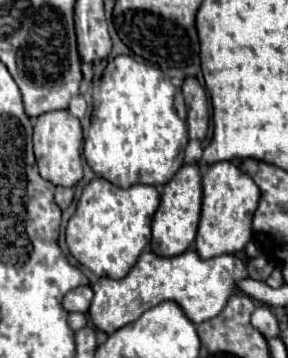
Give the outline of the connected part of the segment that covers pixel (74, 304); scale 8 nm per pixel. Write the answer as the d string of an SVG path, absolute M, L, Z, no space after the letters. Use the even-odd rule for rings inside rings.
M78 286L62 298L62 308L66 312L88 312L90 302L92 302L90 286Z

